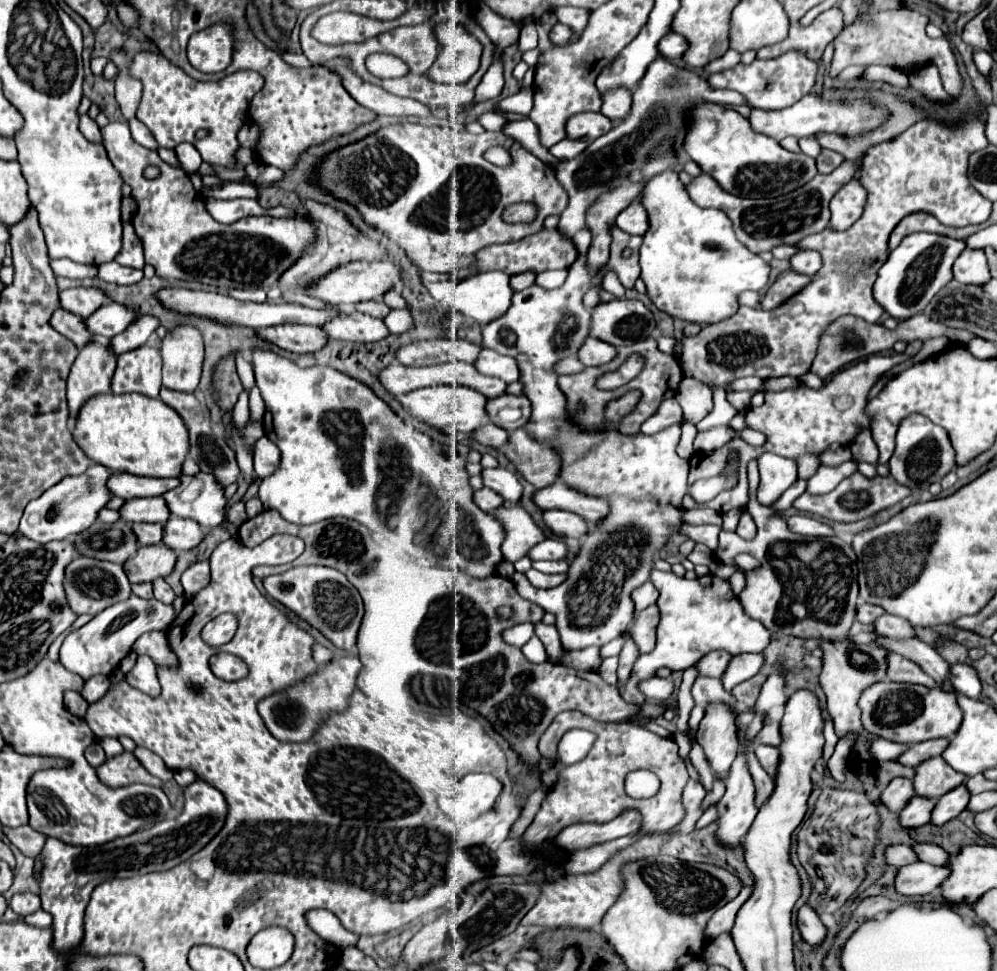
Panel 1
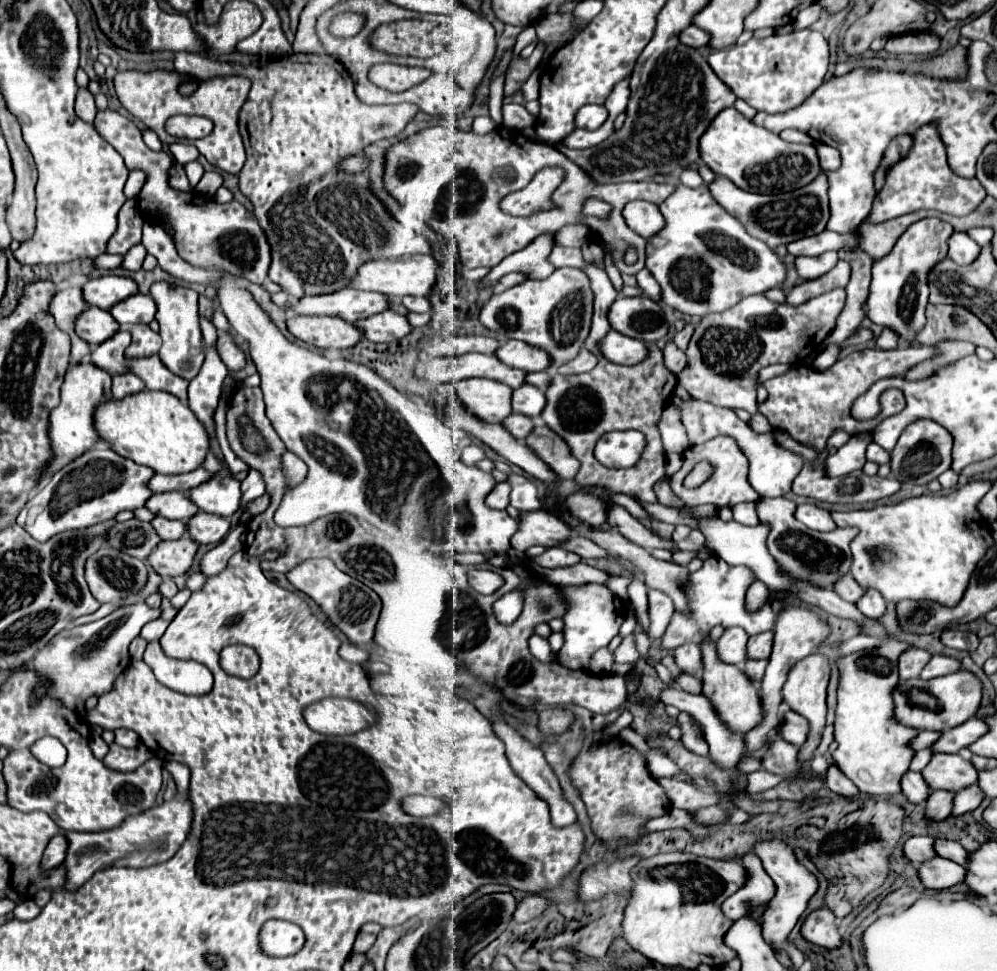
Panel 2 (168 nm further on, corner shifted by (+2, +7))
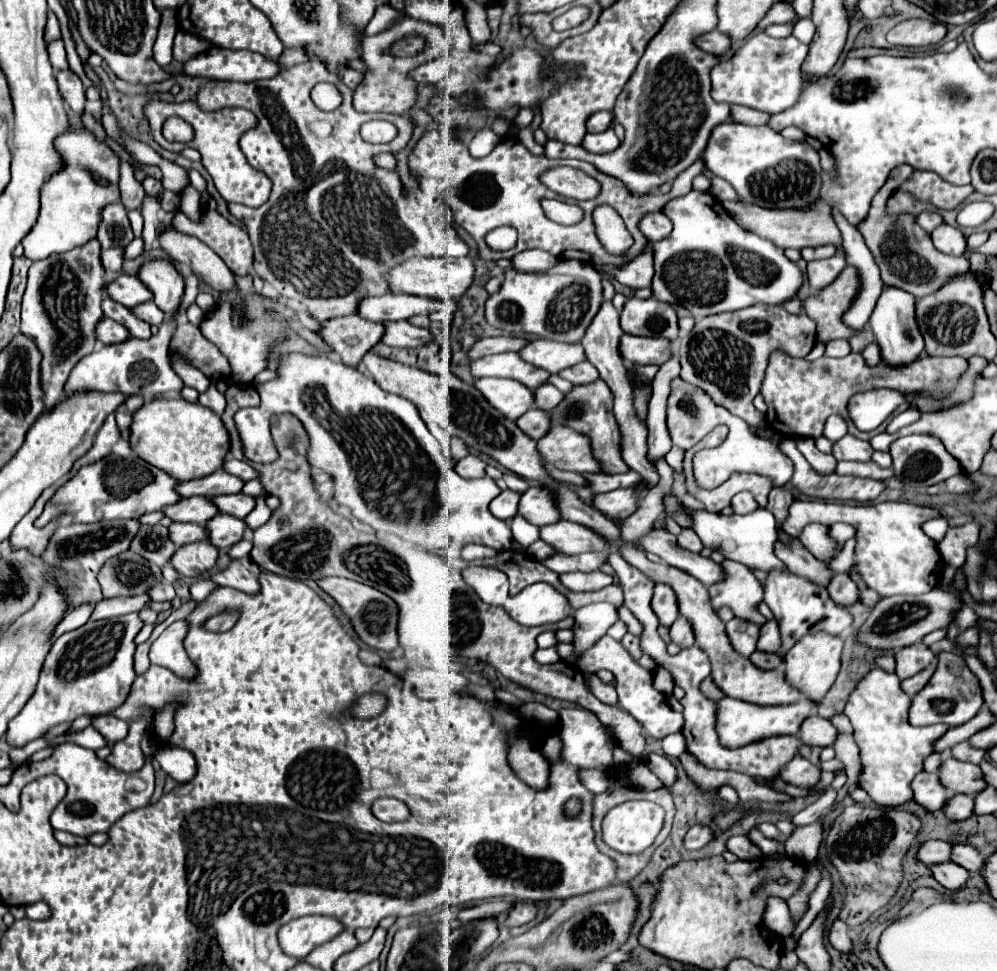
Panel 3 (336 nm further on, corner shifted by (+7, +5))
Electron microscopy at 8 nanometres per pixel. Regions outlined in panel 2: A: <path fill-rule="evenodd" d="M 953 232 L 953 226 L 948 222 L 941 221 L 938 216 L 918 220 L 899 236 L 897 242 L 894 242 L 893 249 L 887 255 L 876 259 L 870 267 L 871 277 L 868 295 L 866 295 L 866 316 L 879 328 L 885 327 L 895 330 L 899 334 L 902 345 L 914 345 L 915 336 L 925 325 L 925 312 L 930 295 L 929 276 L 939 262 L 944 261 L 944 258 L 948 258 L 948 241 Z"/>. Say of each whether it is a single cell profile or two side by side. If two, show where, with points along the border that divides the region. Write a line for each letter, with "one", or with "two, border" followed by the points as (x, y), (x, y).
A: one

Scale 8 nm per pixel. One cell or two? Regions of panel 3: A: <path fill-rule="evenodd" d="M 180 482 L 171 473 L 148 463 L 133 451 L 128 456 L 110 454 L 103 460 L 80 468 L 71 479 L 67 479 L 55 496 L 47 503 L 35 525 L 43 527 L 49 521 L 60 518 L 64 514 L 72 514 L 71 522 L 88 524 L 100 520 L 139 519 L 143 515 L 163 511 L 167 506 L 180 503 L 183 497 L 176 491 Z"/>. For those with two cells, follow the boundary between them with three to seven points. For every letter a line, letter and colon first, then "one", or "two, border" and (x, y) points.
A: one

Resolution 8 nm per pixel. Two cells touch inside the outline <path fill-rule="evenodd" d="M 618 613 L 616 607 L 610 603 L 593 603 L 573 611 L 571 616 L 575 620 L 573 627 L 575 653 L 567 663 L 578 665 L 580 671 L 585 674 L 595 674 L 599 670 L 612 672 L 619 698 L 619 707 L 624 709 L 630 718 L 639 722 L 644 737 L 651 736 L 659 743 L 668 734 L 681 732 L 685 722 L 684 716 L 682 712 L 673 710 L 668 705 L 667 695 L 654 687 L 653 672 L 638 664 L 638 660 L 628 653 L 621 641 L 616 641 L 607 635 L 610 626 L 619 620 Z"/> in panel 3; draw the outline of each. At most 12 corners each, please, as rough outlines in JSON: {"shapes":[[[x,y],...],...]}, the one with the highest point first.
{"shapes":[[[593,603],[573,611],[576,665],[619,620],[610,603]],[[621,641],[582,651],[585,674],[612,672],[619,707],[659,743],[681,732],[683,713],[654,687],[653,672]]]}

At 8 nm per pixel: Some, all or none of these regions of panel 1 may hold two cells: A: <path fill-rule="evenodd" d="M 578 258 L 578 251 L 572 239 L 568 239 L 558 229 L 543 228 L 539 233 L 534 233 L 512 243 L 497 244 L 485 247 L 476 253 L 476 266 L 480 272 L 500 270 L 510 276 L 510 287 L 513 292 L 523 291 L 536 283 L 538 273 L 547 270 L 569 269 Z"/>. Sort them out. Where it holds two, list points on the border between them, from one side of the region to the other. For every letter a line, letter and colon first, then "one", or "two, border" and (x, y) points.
A: two, border (537, 273), (535, 271), (524, 271), (510, 276)

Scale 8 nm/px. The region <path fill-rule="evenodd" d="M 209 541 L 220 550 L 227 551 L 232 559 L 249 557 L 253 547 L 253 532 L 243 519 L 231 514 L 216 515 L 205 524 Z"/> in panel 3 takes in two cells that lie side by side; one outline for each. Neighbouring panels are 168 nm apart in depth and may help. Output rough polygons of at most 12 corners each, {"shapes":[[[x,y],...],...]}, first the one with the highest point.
{"shapes":[[[231,514],[205,524],[220,550],[244,539],[248,525]],[[247,530],[244,539],[227,553],[232,559],[249,557],[253,532]]]}

